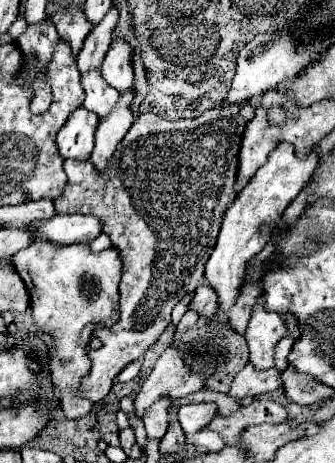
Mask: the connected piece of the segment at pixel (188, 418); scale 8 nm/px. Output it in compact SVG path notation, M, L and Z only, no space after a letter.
M197 403L197 405L183 405L179 409L179 423L185 431L185 435L197 433L205 429L213 417L217 415L217 405L215 403Z

